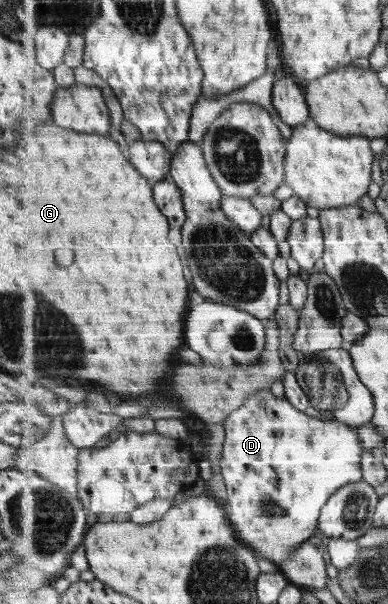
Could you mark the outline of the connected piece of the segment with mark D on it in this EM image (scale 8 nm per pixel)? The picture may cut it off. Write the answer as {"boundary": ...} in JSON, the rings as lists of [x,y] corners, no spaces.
{"boundary":[[[269,389],[250,394],[237,411],[224,421],[226,442],[220,470],[226,485],[227,505],[235,534],[260,556],[277,567],[304,542],[314,540],[313,531],[319,528],[319,518],[328,499],[344,485],[365,480],[362,467],[362,448],[358,434],[346,422],[322,421],[294,408],[286,398],[278,399]]]}

